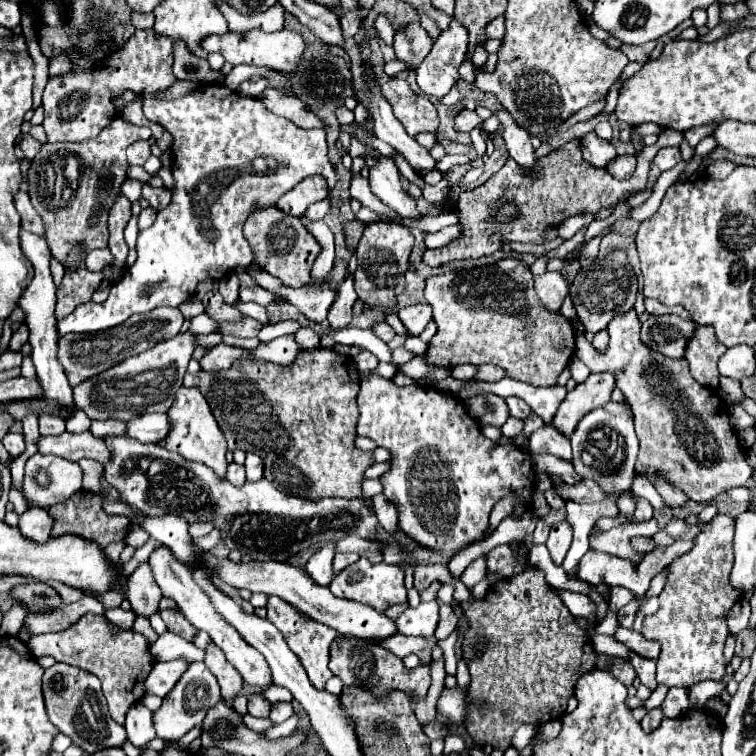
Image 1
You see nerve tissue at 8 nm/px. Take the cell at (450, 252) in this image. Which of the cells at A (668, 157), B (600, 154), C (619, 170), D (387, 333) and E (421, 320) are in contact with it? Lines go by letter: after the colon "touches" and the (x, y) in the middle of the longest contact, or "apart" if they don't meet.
A: touches (663, 148)
B: touches (584, 158)
C: touches (619, 178)
D: apart
E: apart

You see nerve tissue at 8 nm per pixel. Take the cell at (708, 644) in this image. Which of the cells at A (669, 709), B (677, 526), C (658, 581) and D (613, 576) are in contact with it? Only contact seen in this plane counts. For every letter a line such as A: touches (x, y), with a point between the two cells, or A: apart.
A: touches (679, 686)
B: touches (697, 534)
C: touches (665, 581)
D: touches (682, 555)

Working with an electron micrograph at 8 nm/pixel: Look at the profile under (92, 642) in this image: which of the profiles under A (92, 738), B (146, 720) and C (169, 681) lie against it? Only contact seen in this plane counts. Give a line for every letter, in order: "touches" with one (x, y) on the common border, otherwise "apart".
A: touches (103, 695)
B: touches (128, 711)
C: touches (146, 675)

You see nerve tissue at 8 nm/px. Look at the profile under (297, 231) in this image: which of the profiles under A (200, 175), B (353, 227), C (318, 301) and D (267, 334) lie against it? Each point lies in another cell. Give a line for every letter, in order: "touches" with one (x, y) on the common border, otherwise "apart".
A: touches (243, 228)
B: apart
C: touches (295, 287)
D: apart

